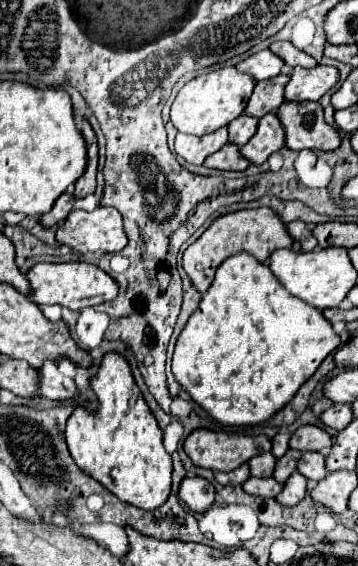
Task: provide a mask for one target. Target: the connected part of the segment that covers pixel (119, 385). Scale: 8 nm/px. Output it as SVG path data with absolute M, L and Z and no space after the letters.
M117 352L105 354L99 364L97 374L89 380L89 386L97 396L97 408L87 410L85 406L77 406L67 420L65 436L67 436L67 446L69 446L73 460L77 462L79 468L83 468L95 480L99 480L107 490L117 494L119 500L133 504L137 508L143 508L143 510L159 508L167 500L169 490L171 490L171 456L163 448L163 432L149 404L145 402L139 386L135 384L131 366L125 360L125 356Z

